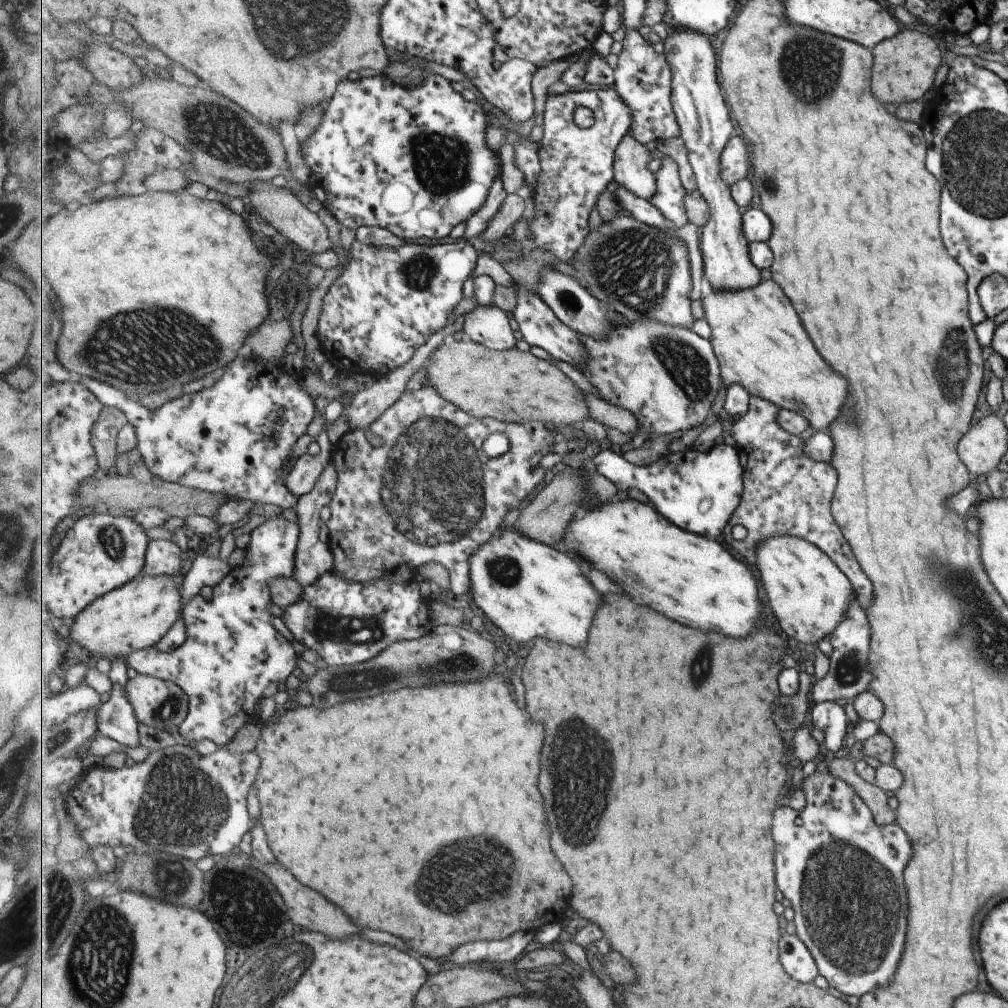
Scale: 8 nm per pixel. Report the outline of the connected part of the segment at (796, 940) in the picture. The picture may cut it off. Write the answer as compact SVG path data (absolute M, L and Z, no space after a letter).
M786 933L782 942L782 962L786 970L796 976L800 982L812 983L818 976L817 966L808 947L800 940L800 935Z

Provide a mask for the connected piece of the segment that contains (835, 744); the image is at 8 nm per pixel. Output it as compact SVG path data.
M824 701L814 703L810 707L809 722L812 728L819 728L826 734L824 746L830 752L836 752L842 748L844 737L849 732L849 720L846 717L844 707L836 701Z

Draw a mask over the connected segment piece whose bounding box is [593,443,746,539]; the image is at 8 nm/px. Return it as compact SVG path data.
M723 443L716 444L711 451L706 452L698 449L692 454L668 452L655 463L637 466L628 462L622 452L604 449L594 459L593 464L600 473L613 480L620 489L637 488L644 492L656 508L663 512L664 516L668 516L668 520L672 520L674 524L680 524L680 528L688 528L690 532L715 539L725 534L725 528L728 528L736 510L743 502L746 472L741 455L738 448L732 444Z

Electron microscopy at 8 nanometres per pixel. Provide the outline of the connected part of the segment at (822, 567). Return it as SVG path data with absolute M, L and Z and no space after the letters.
M782 536L759 546L757 568L769 594L769 602L783 630L798 643L814 644L834 634L843 623L854 590L848 578L840 572L822 549L800 537Z

